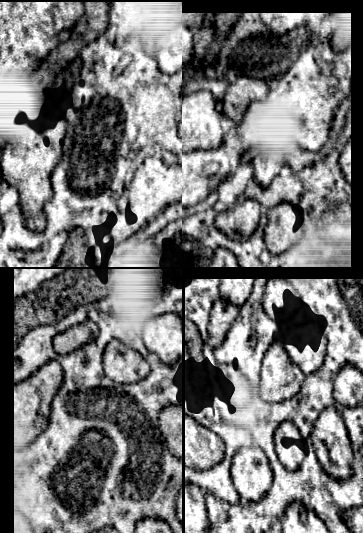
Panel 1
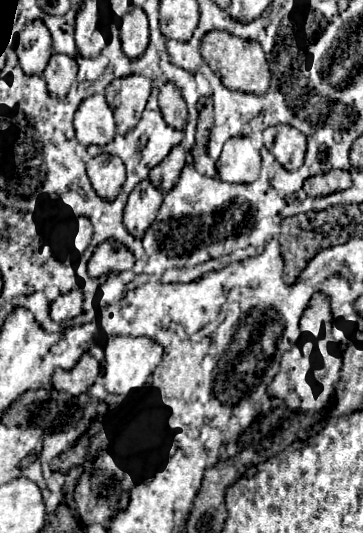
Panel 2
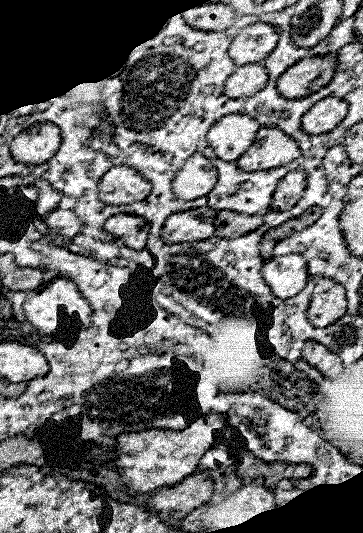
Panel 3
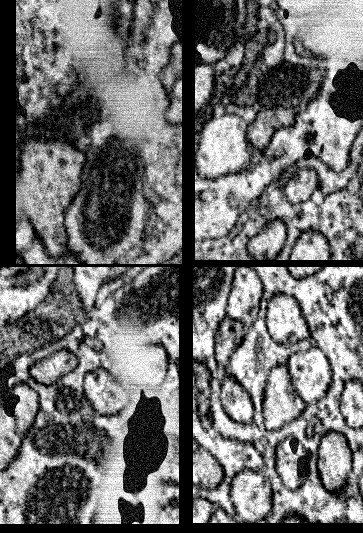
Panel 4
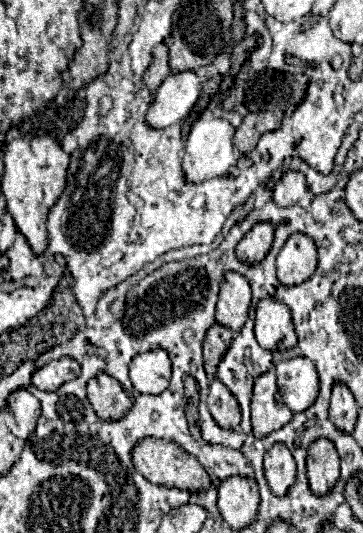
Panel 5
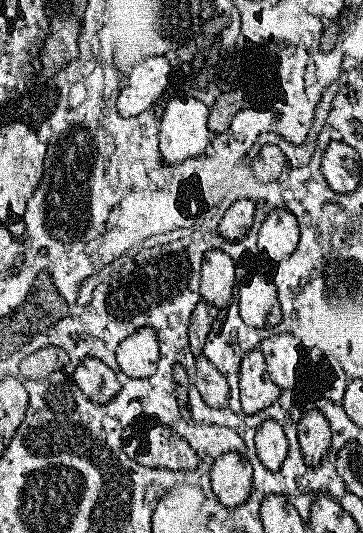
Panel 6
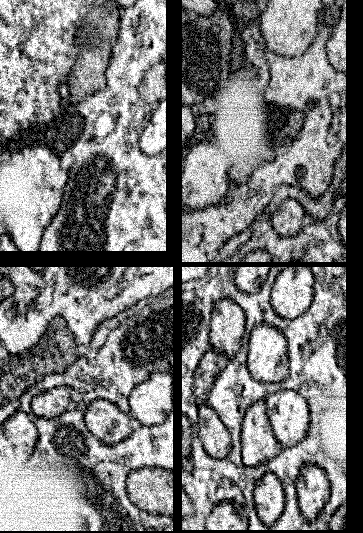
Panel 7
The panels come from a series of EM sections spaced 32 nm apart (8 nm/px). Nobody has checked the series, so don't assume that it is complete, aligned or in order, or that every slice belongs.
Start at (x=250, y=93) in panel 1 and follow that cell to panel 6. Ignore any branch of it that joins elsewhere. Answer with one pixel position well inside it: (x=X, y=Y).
(x=227, y=105)

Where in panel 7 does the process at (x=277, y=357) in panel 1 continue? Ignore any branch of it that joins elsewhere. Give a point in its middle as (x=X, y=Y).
(x=258, y=444)

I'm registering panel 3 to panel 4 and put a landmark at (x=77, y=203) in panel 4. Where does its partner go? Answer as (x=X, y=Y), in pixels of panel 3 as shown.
(x=162, y=424)

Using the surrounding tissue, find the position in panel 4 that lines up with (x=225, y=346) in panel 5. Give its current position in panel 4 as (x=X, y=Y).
(x=236, y=336)

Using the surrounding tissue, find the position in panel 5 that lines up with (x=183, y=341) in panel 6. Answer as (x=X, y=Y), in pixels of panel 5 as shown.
(x=196, y=357)

